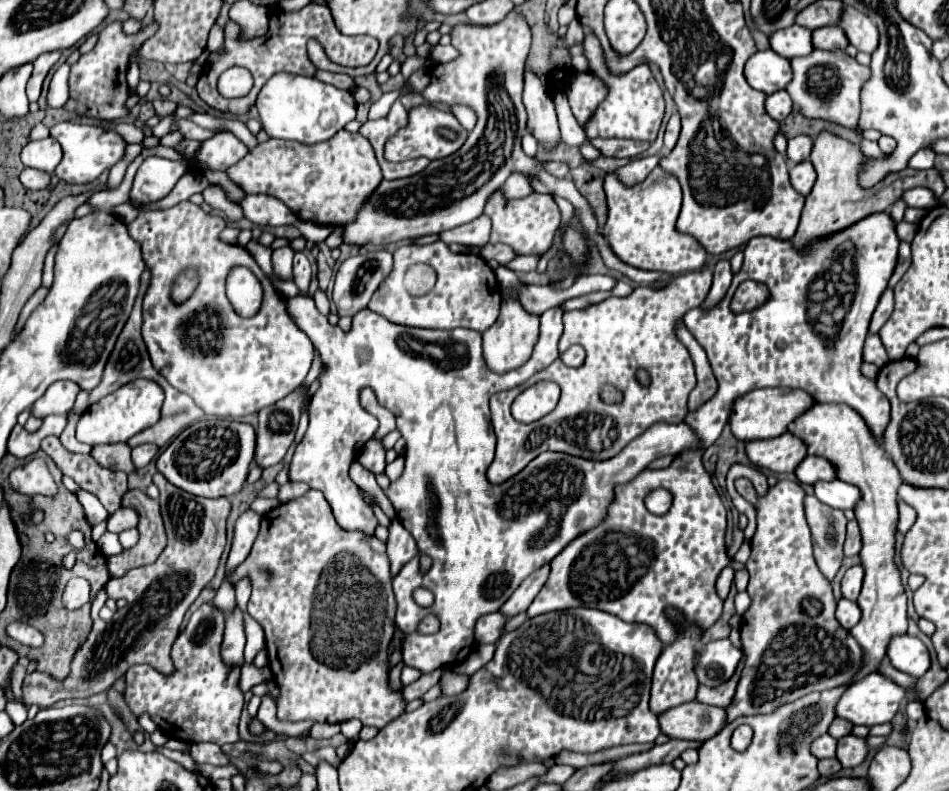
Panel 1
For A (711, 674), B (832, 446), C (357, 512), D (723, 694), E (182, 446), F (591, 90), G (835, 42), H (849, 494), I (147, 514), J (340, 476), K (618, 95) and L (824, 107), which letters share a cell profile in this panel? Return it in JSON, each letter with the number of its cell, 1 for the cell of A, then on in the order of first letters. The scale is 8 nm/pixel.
{"A":1,"B":2,"C":3,"D":4,"E":5,"F":6,"G":7,"H":8,"I":9,"J":3,"K":10,"L":11}

